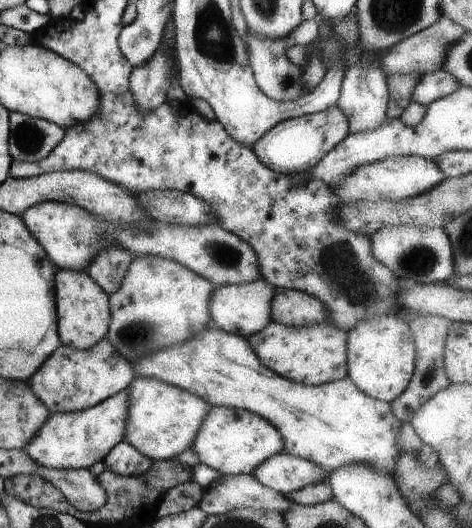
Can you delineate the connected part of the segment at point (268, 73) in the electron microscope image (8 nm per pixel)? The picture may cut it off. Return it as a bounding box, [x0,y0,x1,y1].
[246,18,319,102]

